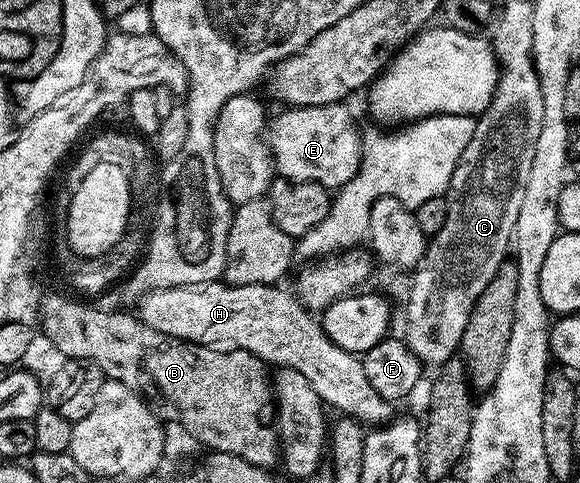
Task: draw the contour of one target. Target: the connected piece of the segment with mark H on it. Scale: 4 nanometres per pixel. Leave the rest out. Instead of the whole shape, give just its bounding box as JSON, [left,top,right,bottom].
[137,282,393,426]

